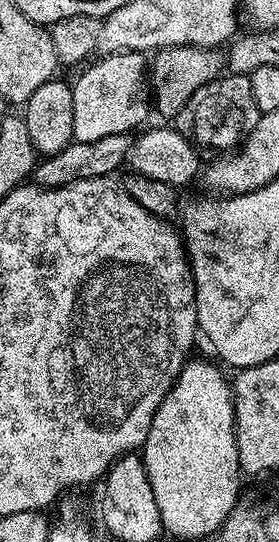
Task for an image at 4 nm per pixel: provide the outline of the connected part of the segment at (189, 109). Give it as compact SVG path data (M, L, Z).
M220 74L216 80L201 86L201 90L197 90L197 94L193 94L189 102L185 102L177 117L177 131L200 149L216 148L219 151L216 153L223 154L242 145L253 126L257 126L260 115L253 98L250 75Z

